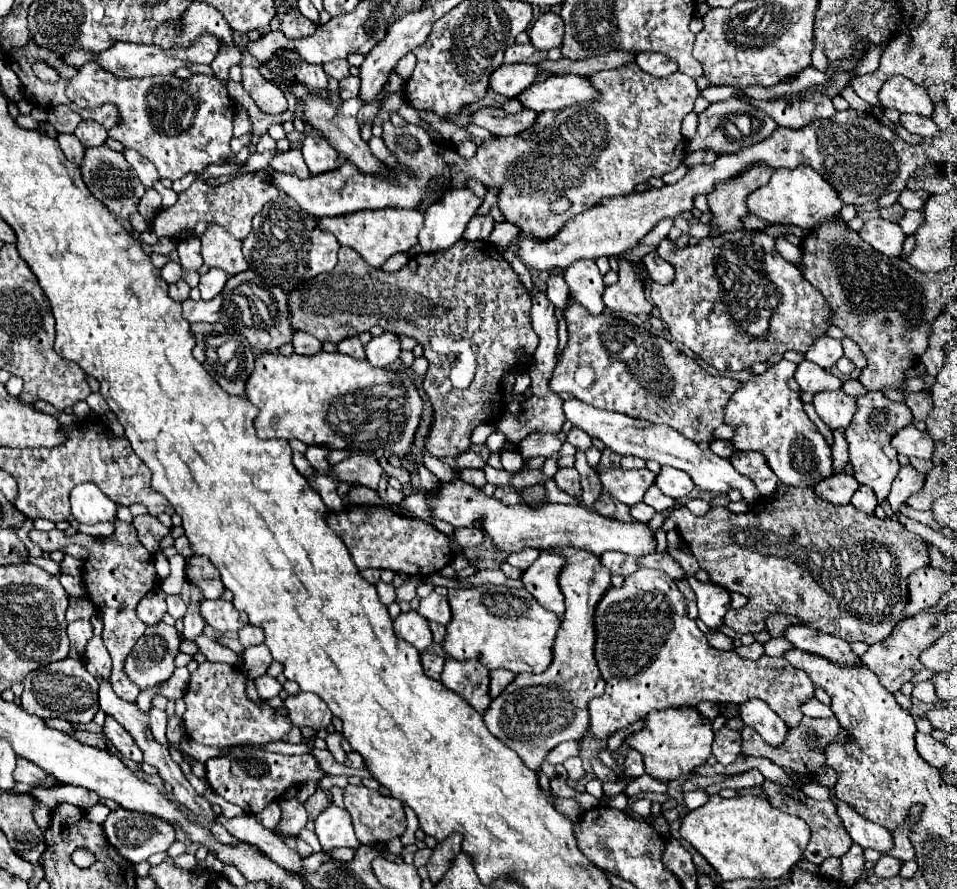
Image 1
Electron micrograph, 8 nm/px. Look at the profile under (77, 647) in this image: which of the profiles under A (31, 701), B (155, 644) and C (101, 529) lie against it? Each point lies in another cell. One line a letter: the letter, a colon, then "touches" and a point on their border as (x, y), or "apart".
A: touches (75, 657)
B: apart
C: apart

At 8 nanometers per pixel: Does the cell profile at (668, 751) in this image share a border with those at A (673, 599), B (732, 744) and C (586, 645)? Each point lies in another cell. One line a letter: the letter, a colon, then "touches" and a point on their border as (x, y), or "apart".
A: touches (667, 708)
B: touches (712, 743)
C: apart

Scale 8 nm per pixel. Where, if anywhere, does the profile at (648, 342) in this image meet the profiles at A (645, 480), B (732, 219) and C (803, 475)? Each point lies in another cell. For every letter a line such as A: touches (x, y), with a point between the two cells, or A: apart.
A: apart
B: apart
C: touches (729, 400)

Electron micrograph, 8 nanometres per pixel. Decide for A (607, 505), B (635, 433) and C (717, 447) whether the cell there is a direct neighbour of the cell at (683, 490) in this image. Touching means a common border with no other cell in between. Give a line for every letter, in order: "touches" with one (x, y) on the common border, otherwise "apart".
A: apart
B: touches (681, 470)
C: apart

